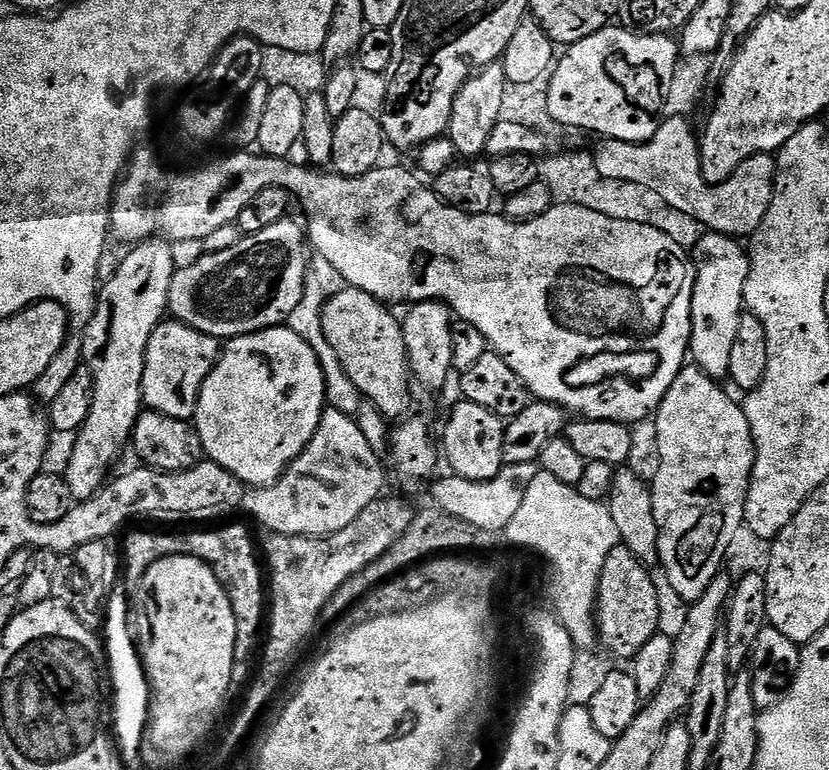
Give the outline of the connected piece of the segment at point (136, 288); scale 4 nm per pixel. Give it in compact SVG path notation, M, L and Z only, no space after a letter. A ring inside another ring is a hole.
M163 238L143 240L141 244L129 247L125 251L128 253L123 253L114 278L104 282L99 289L94 318L90 318L90 322L84 327L82 360L92 371L94 402L90 406L90 414L86 422L79 432L75 433L76 445L73 446L72 457L68 460L66 479L73 501L83 502L92 499L109 479L108 467L119 458L123 448L129 447L132 431L144 404L142 370L146 366L146 346L150 342L150 334L154 334L154 330L162 323L168 312L170 282L178 267L172 248L173 245Z

